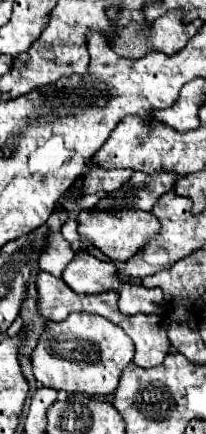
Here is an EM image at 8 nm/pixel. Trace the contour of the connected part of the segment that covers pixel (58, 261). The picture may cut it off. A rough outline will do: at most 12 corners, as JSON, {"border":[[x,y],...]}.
{"border":[[47,227],[39,269],[61,277],[73,259],[71,243]]}

